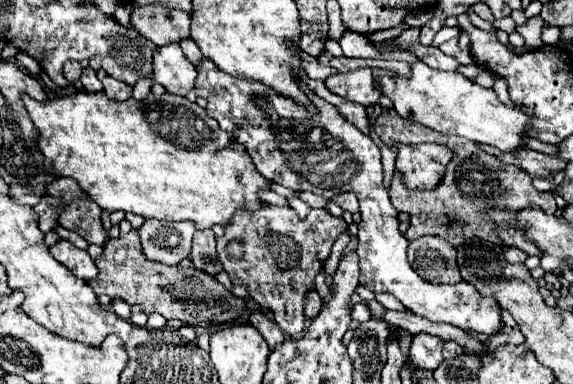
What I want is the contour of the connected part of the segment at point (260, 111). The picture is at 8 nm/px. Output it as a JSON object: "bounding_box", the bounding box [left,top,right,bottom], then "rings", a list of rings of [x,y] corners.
{"bounding_box":[195,59,501,335],"rings":[[[203,59],[197,67],[199,75],[195,79],[195,93],[197,97],[207,99],[207,113],[219,123],[223,131],[231,131],[237,135],[237,143],[245,145],[257,171],[265,175],[269,181],[279,183],[283,187],[289,187],[293,191],[311,191],[321,197],[335,197],[339,193],[355,193],[361,209],[361,221],[358,224],[359,255],[359,285],[371,289],[373,293],[391,293],[395,295],[411,313],[421,315],[435,323],[449,323],[465,331],[475,331],[483,335],[493,335],[501,327],[501,307],[493,297],[483,297],[471,283],[461,281],[457,285],[433,285],[425,279],[421,279],[413,267],[407,261],[407,239],[399,231],[399,219],[397,209],[391,205],[391,199],[383,187],[383,167],[381,167],[381,153],[379,147],[371,141],[369,135],[353,129],[329,103],[321,103],[317,95],[309,91],[309,99],[315,107],[319,107],[317,115],[309,115],[299,103],[293,103],[293,99],[281,99],[277,93],[269,91],[263,83],[249,83],[247,79],[233,79],[233,75],[225,75],[223,71],[217,71],[213,67],[213,61]]]}

